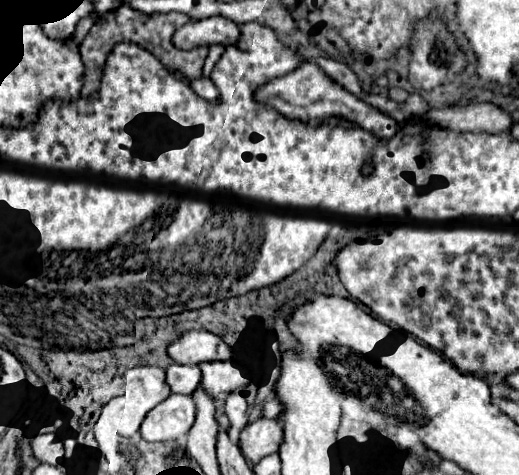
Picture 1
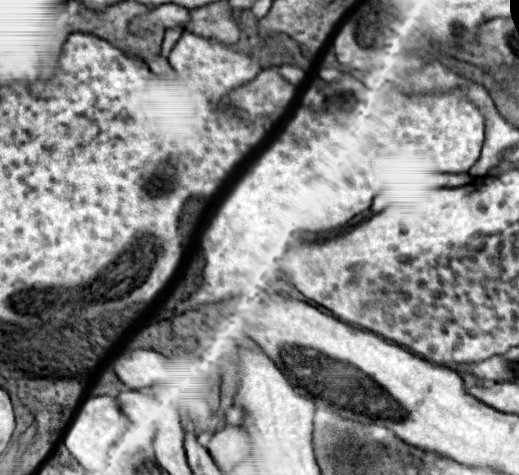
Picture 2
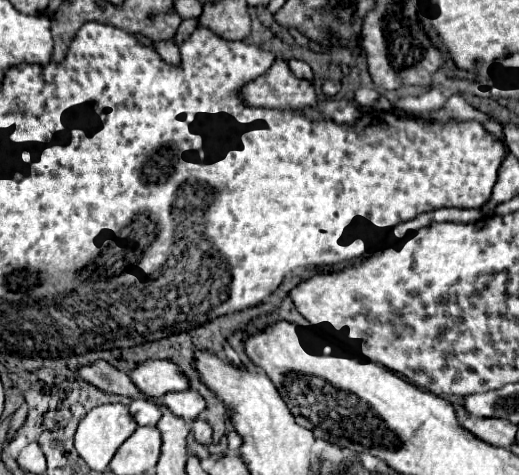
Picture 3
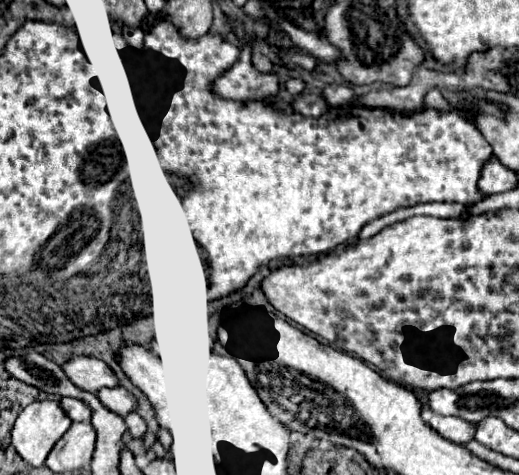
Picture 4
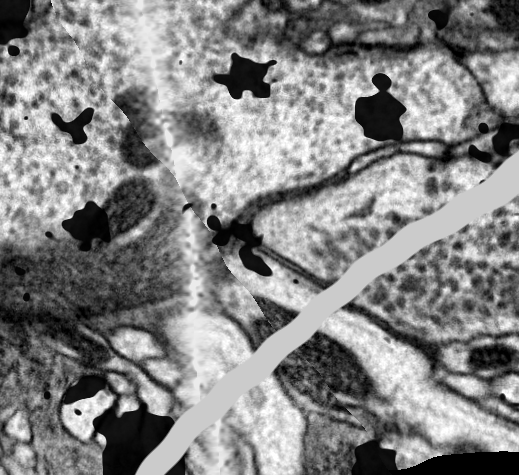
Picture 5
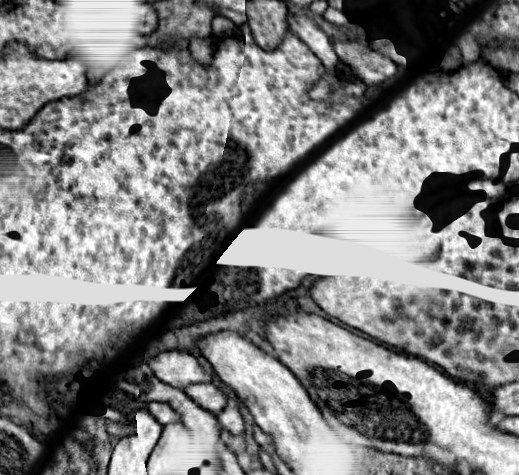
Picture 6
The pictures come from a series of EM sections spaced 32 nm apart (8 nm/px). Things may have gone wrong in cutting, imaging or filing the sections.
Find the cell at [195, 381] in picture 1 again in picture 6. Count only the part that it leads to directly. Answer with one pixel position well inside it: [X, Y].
[163, 413]

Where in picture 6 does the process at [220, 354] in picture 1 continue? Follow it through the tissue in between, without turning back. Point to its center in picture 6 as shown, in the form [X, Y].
[177, 368]

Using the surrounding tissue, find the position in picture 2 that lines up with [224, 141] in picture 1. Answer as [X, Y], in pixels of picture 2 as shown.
[189, 151]

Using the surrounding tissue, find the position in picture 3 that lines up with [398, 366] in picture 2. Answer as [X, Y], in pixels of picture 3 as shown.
[397, 397]

